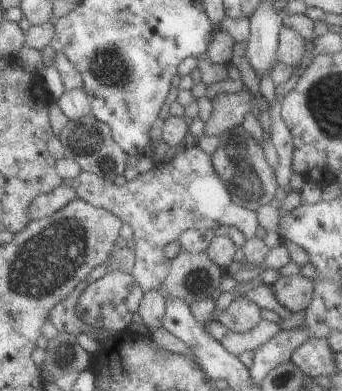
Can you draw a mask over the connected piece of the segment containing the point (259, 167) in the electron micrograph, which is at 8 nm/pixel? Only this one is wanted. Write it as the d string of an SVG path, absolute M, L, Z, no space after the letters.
M240 125L222 132L218 140L218 148L210 155L211 166L227 188L235 206L255 212L260 206L268 205L270 200L281 194L273 170L267 164L261 146L246 134Z

